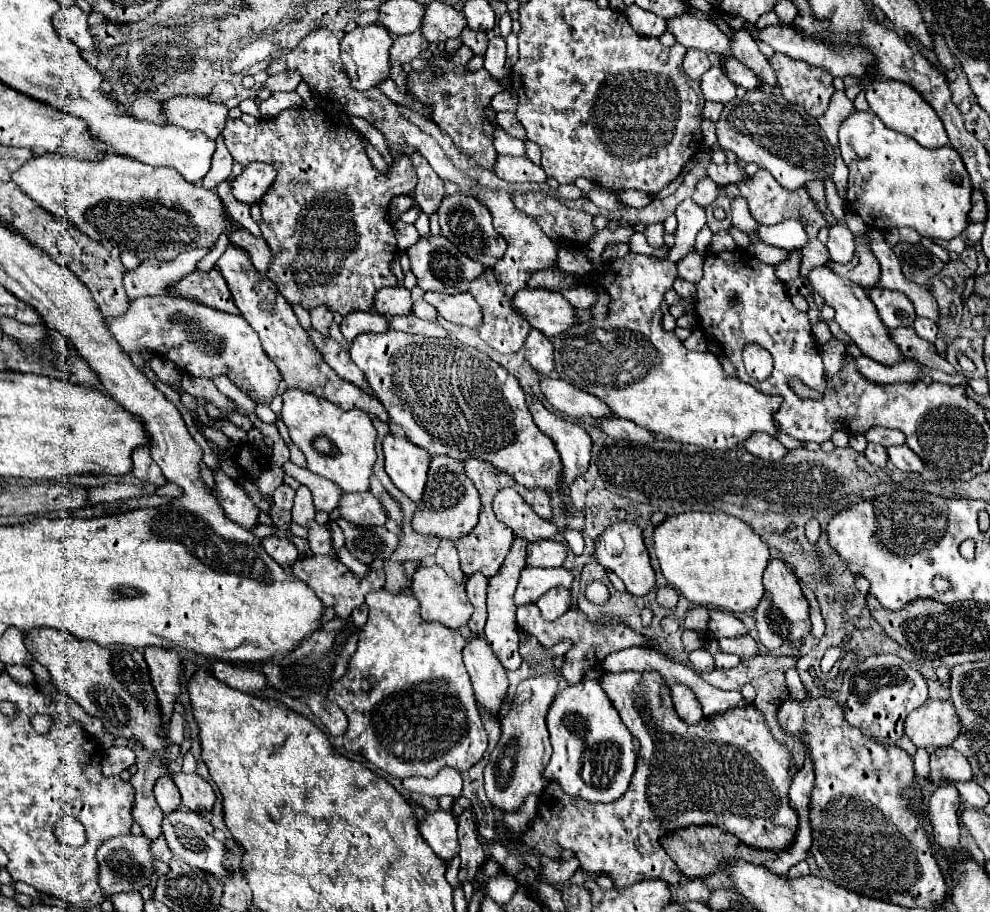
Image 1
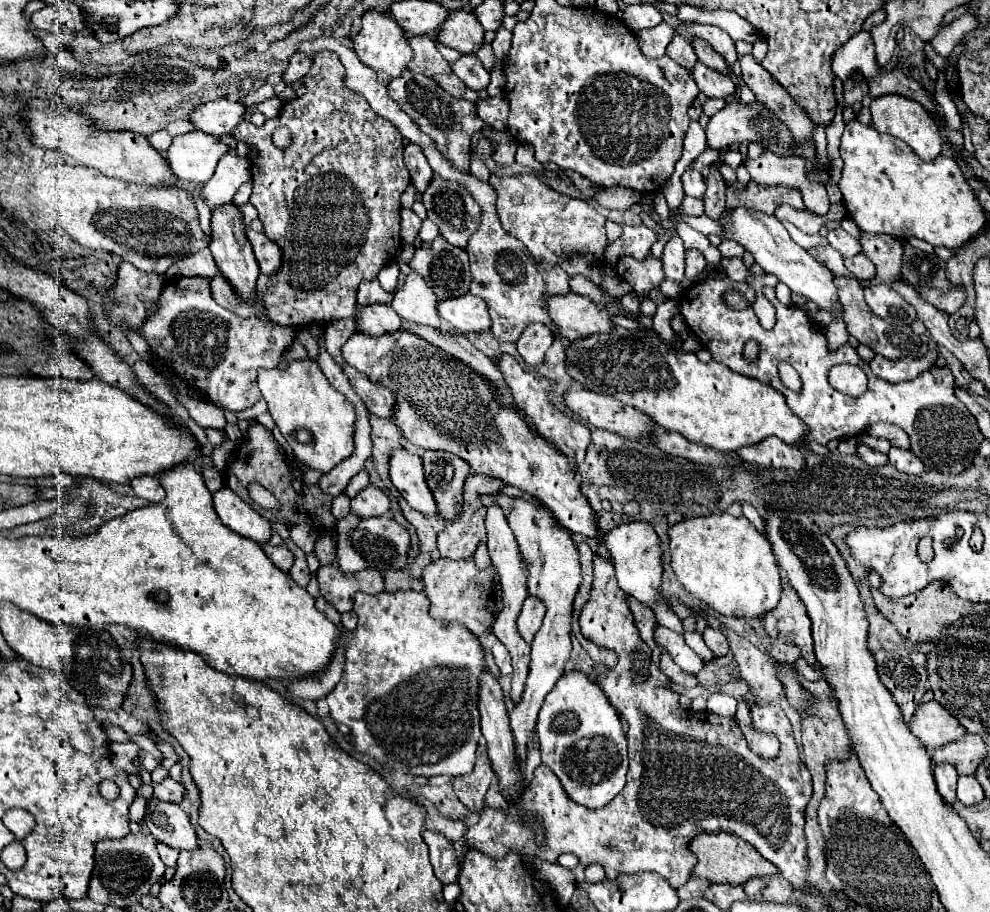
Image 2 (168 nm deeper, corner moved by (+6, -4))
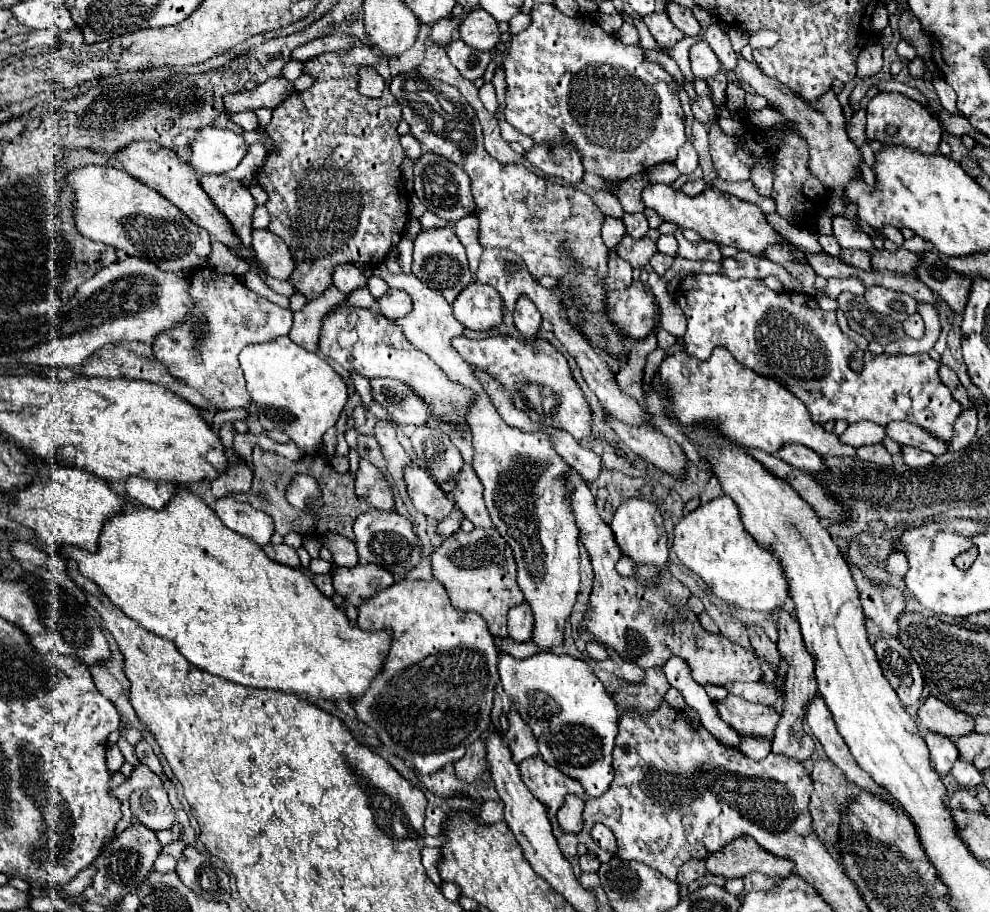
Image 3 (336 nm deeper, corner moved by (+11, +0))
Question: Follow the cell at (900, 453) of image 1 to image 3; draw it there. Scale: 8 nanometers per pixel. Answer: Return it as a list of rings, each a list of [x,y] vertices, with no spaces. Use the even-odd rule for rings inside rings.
[[[903,446],[903,460],[911,468],[925,468],[925,466],[933,464],[935,456],[931,452],[925,452],[925,450],[919,450],[919,448]]]

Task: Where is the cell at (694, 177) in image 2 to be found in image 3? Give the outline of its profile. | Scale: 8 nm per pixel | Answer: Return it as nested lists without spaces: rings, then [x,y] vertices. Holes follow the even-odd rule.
[[[685,142],[685,146],[679,150],[675,164],[681,174],[691,174],[699,166],[699,158],[697,158],[697,152],[691,142]]]

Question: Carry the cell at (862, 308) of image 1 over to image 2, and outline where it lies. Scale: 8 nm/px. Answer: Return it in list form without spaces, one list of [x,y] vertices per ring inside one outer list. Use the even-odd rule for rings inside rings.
[[[740,208],[740,210],[734,210],[732,214],[724,214],[720,222],[724,224],[728,238],[744,246],[748,252],[752,252],[754,260],[764,268],[764,272],[778,276],[778,280],[784,282],[792,292],[802,294],[808,300],[816,302],[816,306],[824,312],[830,312],[834,320],[844,318],[844,306],[840,304],[834,276],[790,238],[788,230],[782,226],[782,222],[776,216],[766,216],[760,212]]]

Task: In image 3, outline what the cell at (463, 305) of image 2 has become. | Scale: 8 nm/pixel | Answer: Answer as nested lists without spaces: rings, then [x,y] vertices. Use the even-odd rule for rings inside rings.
[[[471,282],[453,302],[453,310],[469,330],[489,330],[503,324],[503,300],[489,284]]]

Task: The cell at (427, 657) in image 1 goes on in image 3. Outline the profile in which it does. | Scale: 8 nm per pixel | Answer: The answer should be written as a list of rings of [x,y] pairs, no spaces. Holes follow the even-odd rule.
[[[435,578],[431,580],[401,580],[393,586],[389,586],[387,590],[381,590],[375,598],[367,600],[363,606],[359,606],[359,620],[357,620],[359,628],[365,628],[365,630],[379,630],[379,628],[391,628],[393,630],[393,644],[391,644],[391,652],[389,652],[389,658],[383,666],[383,672],[373,680],[371,688],[367,690],[367,694],[363,698],[359,698],[353,708],[357,712],[357,718],[361,722],[365,722],[367,726],[373,726],[375,728],[375,716],[377,716],[377,734],[381,738],[381,742],[385,746],[391,746],[391,750],[395,750],[395,754],[399,758],[403,758],[409,766],[413,766],[415,770],[419,770],[421,774],[433,774],[437,770],[441,770],[445,764],[449,762],[457,762],[465,756],[465,750],[469,744],[473,744],[491,724],[491,708],[493,708],[493,694],[495,694],[495,686],[499,682],[499,672],[497,672],[497,648],[495,648],[495,642],[493,642],[493,636],[489,632],[489,626],[487,622],[475,614],[475,612],[463,612],[463,610],[455,610],[449,602],[449,596],[447,596],[447,590],[443,588],[441,582],[437,582]]]

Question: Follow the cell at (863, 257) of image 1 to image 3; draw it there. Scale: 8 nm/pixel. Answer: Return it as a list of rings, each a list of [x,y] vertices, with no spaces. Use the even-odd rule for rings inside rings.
[[[843,250],[841,258],[845,262],[851,262],[851,266],[861,268],[861,270],[871,270],[871,254],[863,250]]]

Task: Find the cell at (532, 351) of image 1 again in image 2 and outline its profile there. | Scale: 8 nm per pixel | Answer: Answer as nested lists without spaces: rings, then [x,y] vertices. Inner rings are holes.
[[[532,324],[522,332],[522,336],[516,342],[516,348],[518,348],[518,354],[522,356],[522,360],[530,368],[534,368],[544,362],[546,350],[552,346],[552,342],[554,342],[554,338],[552,338],[552,332],[548,326]]]

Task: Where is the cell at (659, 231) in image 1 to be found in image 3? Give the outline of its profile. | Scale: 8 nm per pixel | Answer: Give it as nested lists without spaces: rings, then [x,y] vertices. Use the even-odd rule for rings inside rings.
[[[637,212],[637,214],[623,214],[623,224],[627,228],[627,234],[631,234],[633,238],[643,238],[649,230],[649,224],[647,224],[647,218],[645,214]]]

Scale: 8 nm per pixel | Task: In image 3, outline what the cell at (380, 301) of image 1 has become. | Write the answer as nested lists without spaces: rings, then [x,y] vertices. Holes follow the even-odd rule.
[[[339,264],[339,266],[335,266],[331,278],[333,278],[333,284],[341,292],[345,292],[345,294],[349,294],[349,292],[353,292],[353,290],[357,290],[357,288],[367,284],[365,274],[359,272],[353,264]]]

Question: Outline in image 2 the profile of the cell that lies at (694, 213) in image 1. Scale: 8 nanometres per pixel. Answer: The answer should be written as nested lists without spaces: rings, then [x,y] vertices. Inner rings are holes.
[[[684,198],[684,202],[682,202],[682,214],[686,214],[686,216],[700,216],[702,212],[704,212],[704,202],[702,200],[698,200],[698,198]]]

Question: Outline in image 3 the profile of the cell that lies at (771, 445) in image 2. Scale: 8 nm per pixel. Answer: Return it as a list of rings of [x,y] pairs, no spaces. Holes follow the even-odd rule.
[[[787,444],[783,448],[783,452],[779,452],[779,458],[785,460],[787,464],[795,466],[797,470],[801,472],[811,472],[811,474],[819,474],[825,470],[825,462],[823,458],[809,450],[807,446],[801,446],[801,444]]]

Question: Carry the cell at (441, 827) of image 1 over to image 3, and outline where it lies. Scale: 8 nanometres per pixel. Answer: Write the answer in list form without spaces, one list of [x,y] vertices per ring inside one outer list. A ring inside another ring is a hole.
[[[425,848],[425,850],[423,850],[423,866],[425,866],[429,878],[439,886],[443,880],[441,880],[441,876],[439,876],[437,864],[439,864],[439,850],[437,850],[437,848]]]

